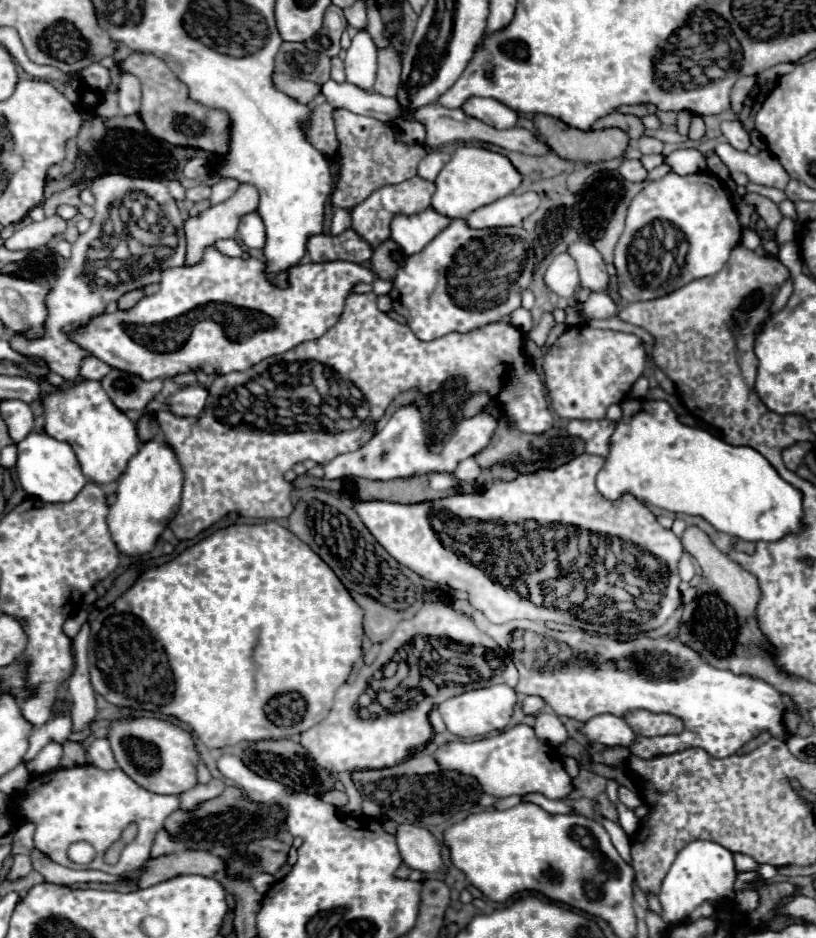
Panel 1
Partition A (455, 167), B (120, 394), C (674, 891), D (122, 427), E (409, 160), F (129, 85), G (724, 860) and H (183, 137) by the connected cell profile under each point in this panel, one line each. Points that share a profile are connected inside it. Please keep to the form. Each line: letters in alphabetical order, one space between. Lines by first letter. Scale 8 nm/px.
A
B
C G
D
E
F
H

